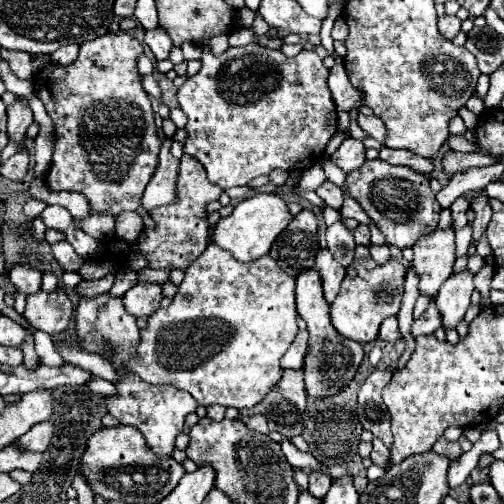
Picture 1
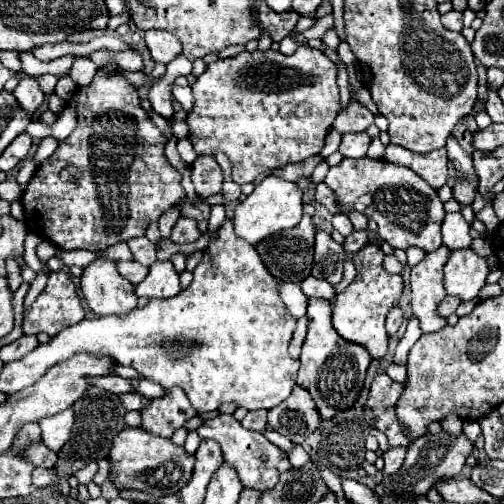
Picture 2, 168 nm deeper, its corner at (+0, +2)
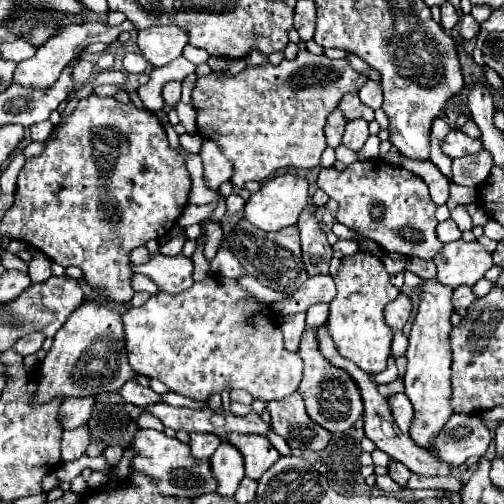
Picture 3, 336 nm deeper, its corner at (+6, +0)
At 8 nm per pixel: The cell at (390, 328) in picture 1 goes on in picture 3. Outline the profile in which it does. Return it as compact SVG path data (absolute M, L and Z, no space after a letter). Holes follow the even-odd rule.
M400 292L400 296L384 308L384 318L392 330L402 330L406 320L410 318L410 312L412 312L412 298Z

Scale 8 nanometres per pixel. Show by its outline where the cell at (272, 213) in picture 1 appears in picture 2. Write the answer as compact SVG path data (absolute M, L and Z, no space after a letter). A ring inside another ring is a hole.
M268 176L260 184L256 184L254 192L244 200L238 202L234 210L234 234L244 238L248 244L256 246L264 238L268 238L274 232L294 228L302 218L302 192L292 182L286 182L278 176Z

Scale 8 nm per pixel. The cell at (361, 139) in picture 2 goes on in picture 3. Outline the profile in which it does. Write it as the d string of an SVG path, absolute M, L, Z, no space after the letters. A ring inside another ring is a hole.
M350 120L346 124L342 144L358 152L364 146L364 142L368 140L368 136L370 136L370 132L368 132L368 122L366 120Z

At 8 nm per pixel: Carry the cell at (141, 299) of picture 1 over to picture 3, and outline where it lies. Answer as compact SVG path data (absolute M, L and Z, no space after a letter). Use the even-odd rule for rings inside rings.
M156 254L154 258L150 258L150 262L136 266L134 272L146 274L148 278L152 278L158 284L158 288L162 292L168 292L168 294L188 290L194 284L194 280L192 280L194 264L184 254L178 254L178 256Z

